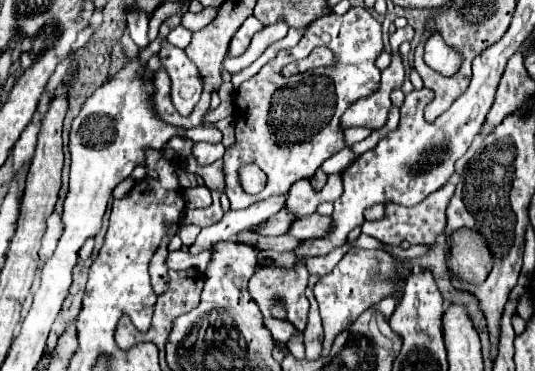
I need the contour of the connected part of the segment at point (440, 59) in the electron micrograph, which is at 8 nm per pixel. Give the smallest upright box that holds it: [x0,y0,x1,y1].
[424,35,462,77]

